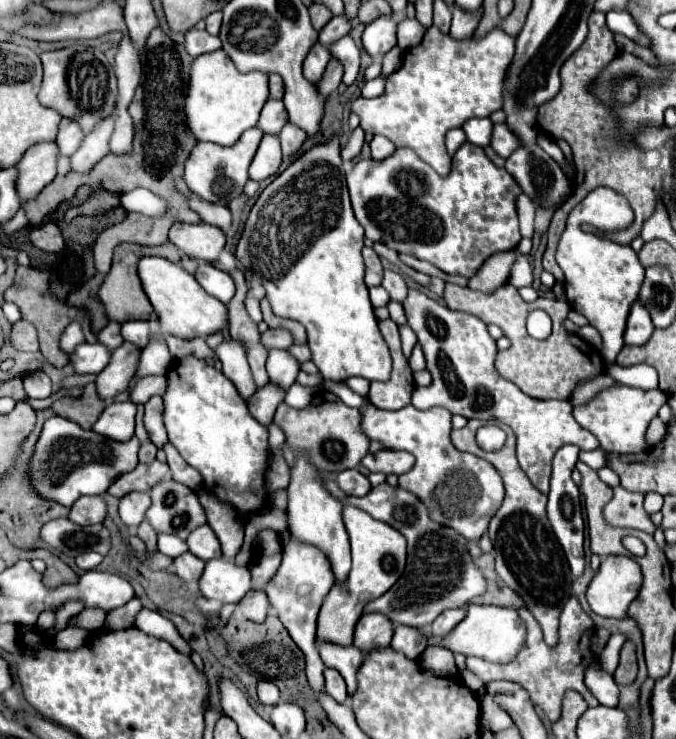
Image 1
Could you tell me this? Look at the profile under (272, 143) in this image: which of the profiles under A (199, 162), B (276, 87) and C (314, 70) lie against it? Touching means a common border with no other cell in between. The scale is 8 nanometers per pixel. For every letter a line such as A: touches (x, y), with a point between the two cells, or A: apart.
A: touches (254, 156)
B: apart
C: apart

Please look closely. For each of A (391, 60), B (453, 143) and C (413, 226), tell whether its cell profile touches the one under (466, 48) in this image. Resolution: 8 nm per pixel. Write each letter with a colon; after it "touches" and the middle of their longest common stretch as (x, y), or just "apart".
A: touches (399, 65)
B: touches (445, 141)
C: touches (427, 162)

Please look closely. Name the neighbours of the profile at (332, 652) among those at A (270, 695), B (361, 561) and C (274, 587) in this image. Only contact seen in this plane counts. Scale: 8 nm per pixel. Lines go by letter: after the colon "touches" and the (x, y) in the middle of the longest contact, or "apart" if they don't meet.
A: apart
B: touches (336, 642)
C: touches (320, 655)

